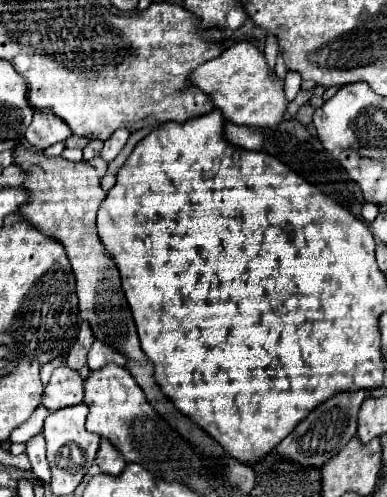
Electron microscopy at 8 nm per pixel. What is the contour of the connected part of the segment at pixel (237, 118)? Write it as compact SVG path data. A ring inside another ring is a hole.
M236 42L228 50L224 50L218 58L204 62L190 74L192 82L208 92L216 104L224 112L224 118L240 124L240 126L256 126L256 128L274 128L284 120L288 98L284 92L282 78L276 76L272 68L268 68L264 52L260 52L250 42Z

